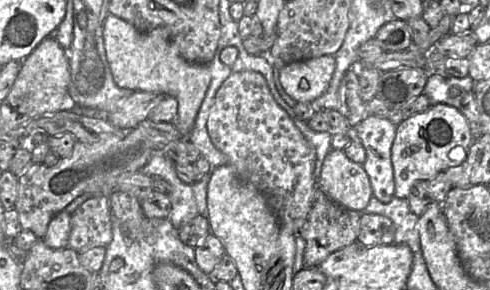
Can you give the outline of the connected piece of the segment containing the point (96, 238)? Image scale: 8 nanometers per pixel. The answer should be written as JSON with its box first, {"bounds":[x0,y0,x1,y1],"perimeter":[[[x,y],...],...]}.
{"bounds":[68,196,112,253],"perimeter":[[[108,196],[86,200],[71,215],[68,248],[79,253],[94,247],[107,247],[112,237]]]}

